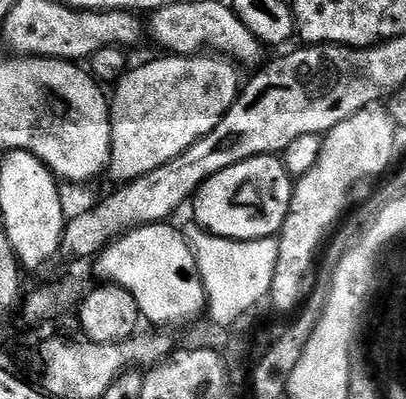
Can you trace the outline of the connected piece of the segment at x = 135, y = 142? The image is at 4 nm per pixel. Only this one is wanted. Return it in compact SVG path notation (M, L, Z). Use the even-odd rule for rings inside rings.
M167 55L165 59L157 59L147 65L139 66L138 69L136 69L136 67L130 68L125 76L121 78L119 84L116 86L116 89L118 88L117 94L111 97L111 124L113 126L113 135L110 139L110 147L112 153L107 168L108 176L113 176L115 180L119 181L117 183L132 183L137 181L140 177L147 176L161 166L169 165L172 161L180 160L181 157L195 147L193 145L197 141L205 136L207 138L212 136L214 129L221 123L227 111L229 111L230 107L237 101L237 97L241 90L241 82L239 83L239 75L235 69L236 64L232 60L221 55L207 55L211 57L203 56L205 55Z

